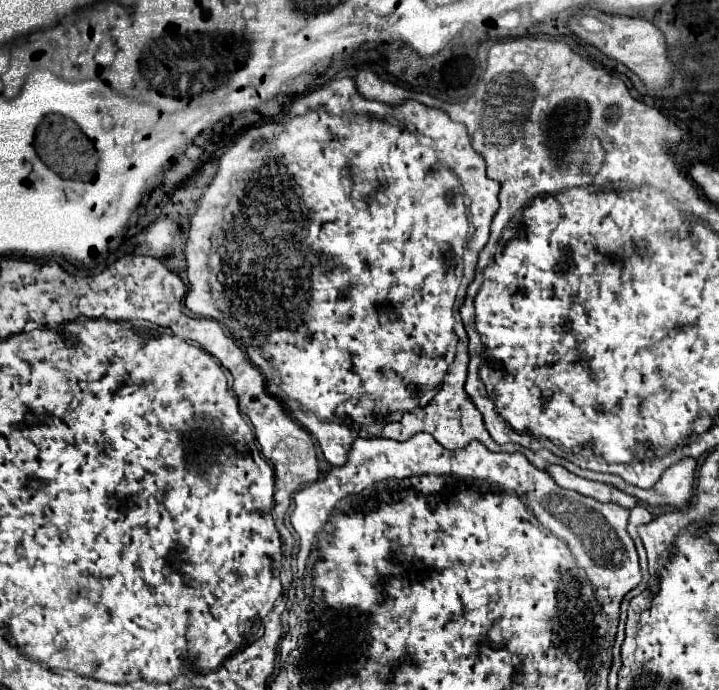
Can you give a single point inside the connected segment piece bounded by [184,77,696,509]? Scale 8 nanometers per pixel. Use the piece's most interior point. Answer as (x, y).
(366, 260)

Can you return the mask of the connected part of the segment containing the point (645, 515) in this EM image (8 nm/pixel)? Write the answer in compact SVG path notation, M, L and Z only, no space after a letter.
M638 505L638 507L634 507L634 509L630 509L630 521L628 521L628 533L630 533L630 537L634 539L634 543L636 543L636 549L638 549L638 555L640 555L640 567L642 567L642 573L644 573L644 579L648 579L650 575L648 575L648 563L646 563L646 551L644 551L644 545L642 545L642 539L640 539L640 535L638 535L638 527L640 525L644 525L644 523L650 523L652 521L652 515L642 507L642 505Z

